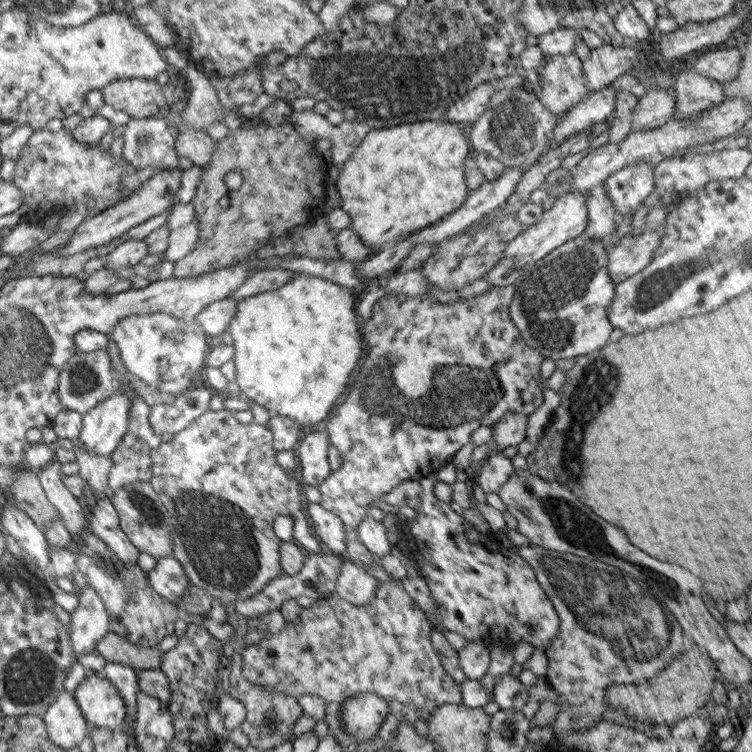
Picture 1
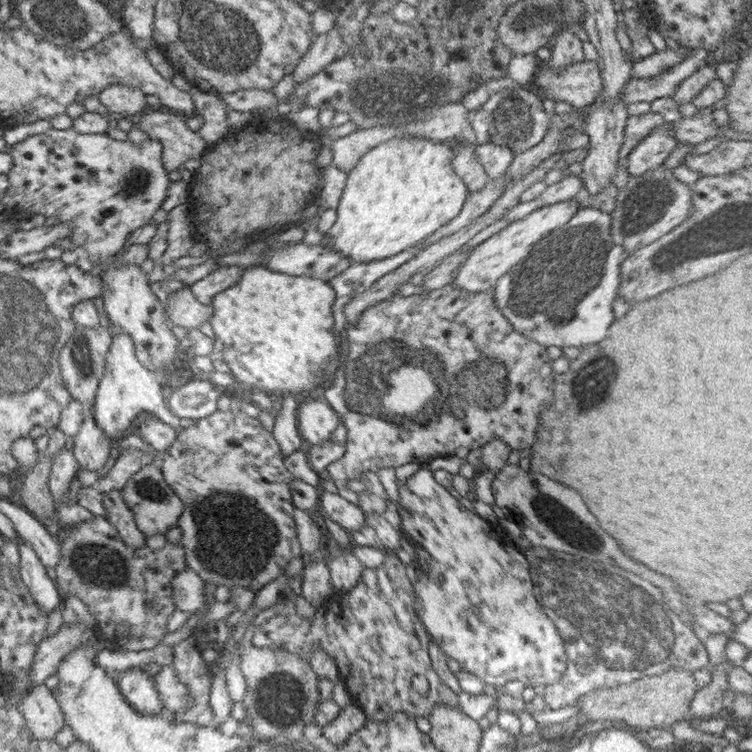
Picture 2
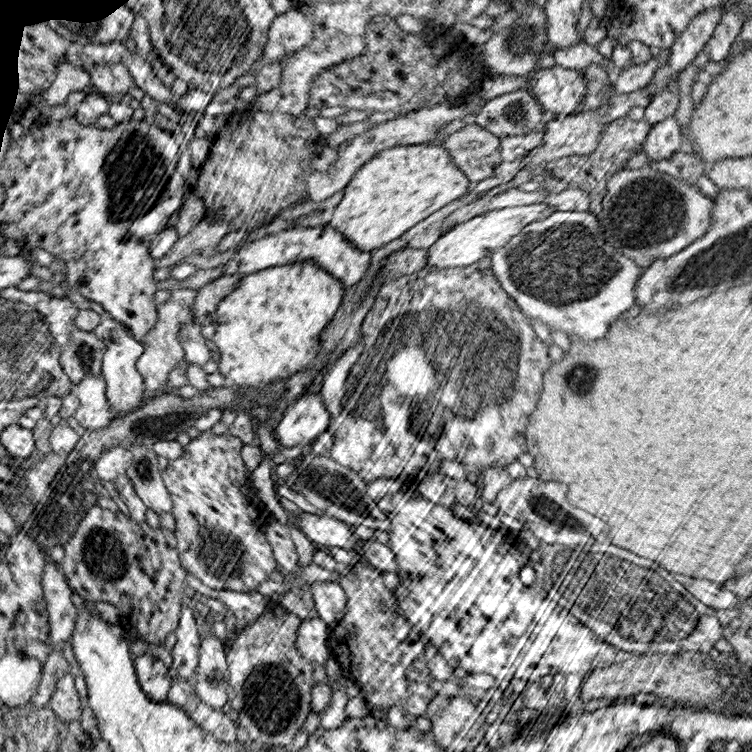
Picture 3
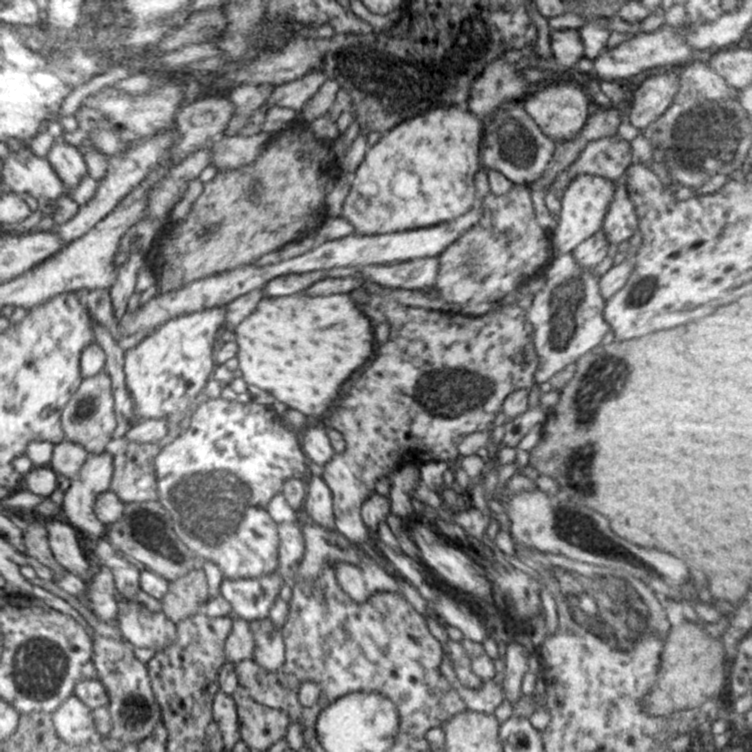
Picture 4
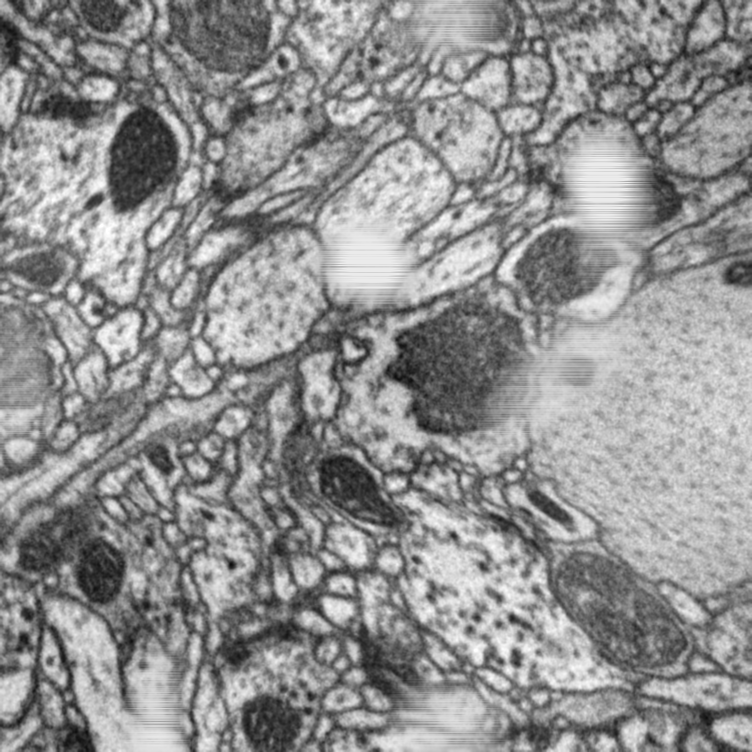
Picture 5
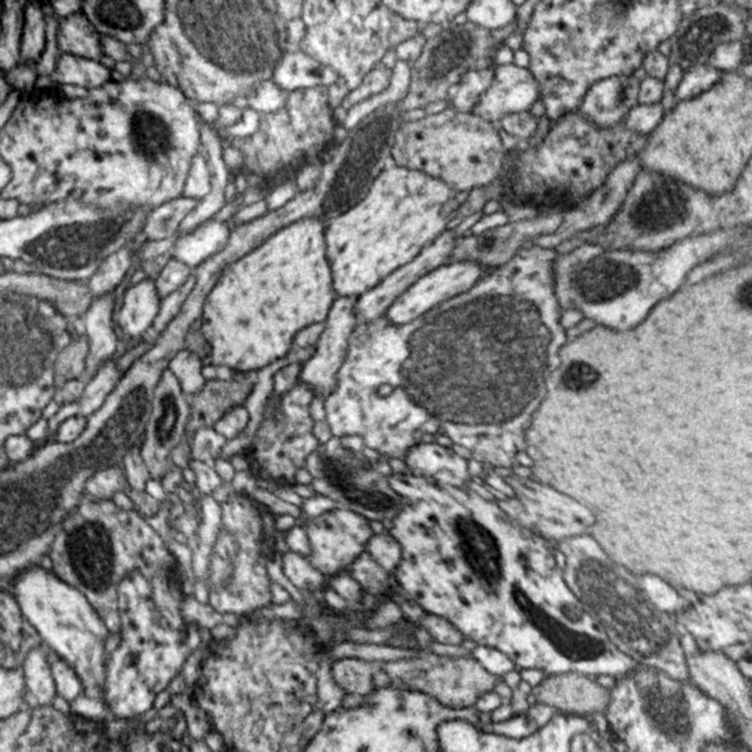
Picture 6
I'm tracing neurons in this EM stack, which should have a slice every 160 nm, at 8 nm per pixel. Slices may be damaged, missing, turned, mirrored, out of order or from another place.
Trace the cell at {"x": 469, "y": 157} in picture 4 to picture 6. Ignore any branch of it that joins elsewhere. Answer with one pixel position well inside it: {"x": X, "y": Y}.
{"x": 404, "y": 210}

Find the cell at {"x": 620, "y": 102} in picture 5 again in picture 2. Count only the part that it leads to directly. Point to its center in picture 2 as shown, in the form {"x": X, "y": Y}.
{"x": 659, "y": 62}

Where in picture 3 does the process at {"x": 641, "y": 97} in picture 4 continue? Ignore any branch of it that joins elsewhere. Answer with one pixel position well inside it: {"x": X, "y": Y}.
{"x": 620, "y": 139}

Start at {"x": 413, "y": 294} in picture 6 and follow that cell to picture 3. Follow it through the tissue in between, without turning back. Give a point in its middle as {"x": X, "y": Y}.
{"x": 472, "y": 240}

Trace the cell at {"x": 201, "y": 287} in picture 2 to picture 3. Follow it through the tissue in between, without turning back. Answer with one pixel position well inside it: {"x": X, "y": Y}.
{"x": 208, "y": 296}

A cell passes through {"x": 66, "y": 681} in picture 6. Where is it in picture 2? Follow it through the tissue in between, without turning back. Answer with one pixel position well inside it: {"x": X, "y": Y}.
{"x": 43, "y": 592}

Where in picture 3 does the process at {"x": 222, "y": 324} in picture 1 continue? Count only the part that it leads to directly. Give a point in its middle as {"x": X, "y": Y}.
{"x": 162, "y": 352}

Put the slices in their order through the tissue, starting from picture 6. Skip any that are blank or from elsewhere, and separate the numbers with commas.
6, 5, 3, 2, 1, 4

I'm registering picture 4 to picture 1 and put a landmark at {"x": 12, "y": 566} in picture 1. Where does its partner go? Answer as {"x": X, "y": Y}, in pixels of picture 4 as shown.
{"x": 16, "y": 576}

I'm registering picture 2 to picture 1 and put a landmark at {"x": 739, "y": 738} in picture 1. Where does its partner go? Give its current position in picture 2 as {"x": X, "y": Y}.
{"x": 729, "y": 732}

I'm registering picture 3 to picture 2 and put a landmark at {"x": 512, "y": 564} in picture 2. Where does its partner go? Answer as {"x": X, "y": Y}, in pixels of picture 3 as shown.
{"x": 520, "y": 565}

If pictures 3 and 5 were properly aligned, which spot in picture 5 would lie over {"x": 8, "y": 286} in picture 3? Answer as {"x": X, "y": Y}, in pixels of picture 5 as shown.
{"x": 9, "y": 287}

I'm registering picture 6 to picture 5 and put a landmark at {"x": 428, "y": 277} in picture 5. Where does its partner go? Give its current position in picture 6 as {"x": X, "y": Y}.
{"x": 445, "y": 283}

